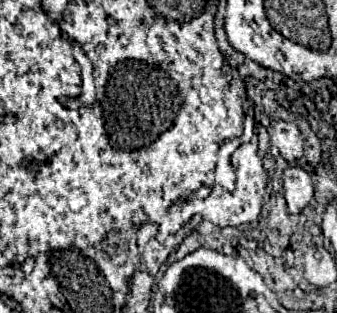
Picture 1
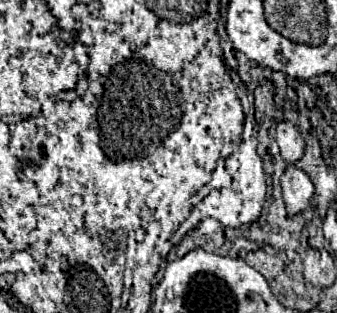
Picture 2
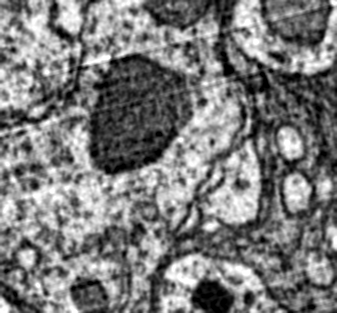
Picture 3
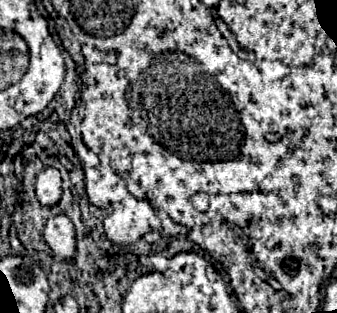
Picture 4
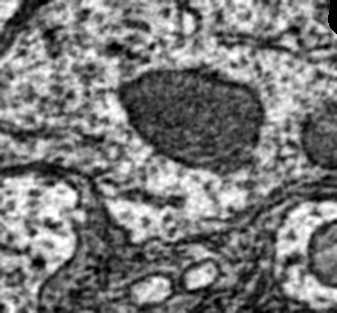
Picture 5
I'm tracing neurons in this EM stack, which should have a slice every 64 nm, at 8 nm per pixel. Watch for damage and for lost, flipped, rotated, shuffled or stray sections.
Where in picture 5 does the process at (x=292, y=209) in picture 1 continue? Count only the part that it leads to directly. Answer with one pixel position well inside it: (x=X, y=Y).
(x=157, y=289)

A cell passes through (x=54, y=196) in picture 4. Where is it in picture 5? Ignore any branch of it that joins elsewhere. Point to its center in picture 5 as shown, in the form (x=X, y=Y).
(x=201, y=276)

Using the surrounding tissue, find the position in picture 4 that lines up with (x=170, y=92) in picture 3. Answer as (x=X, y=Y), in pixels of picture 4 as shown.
(x=144, y=96)

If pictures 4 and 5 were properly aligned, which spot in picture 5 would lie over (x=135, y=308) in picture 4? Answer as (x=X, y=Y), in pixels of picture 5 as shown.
(x=53, y=260)

